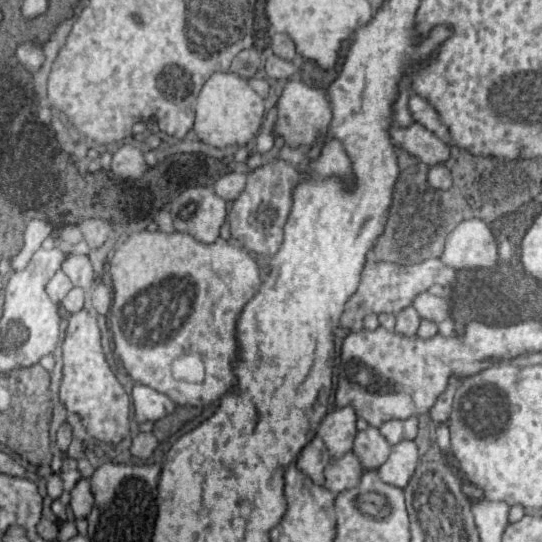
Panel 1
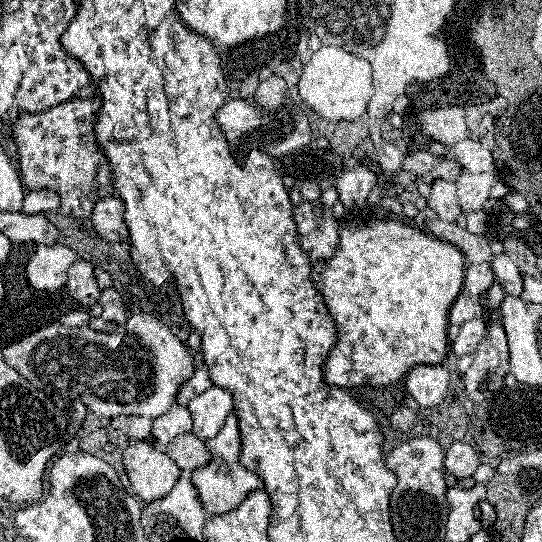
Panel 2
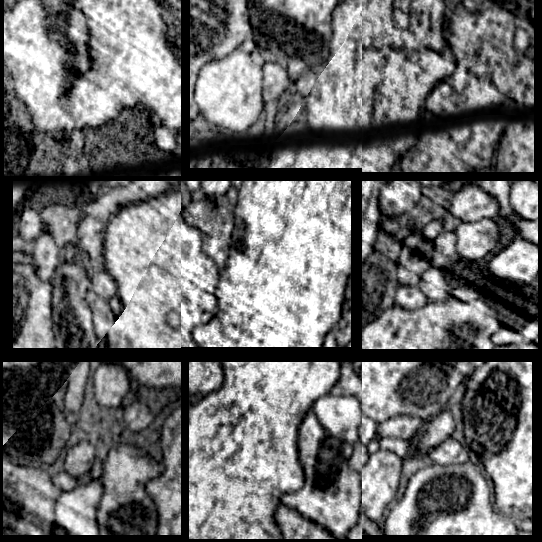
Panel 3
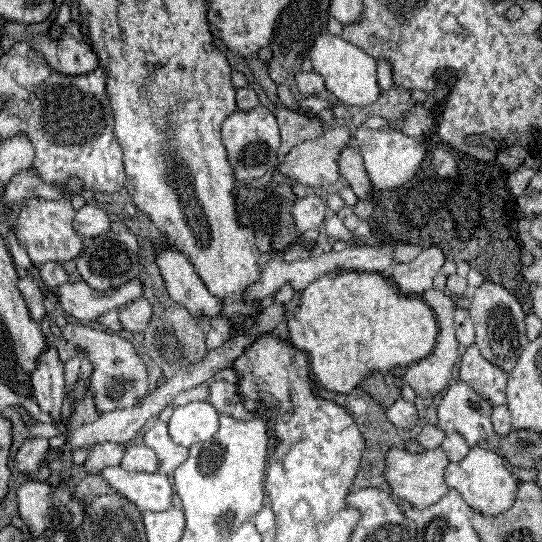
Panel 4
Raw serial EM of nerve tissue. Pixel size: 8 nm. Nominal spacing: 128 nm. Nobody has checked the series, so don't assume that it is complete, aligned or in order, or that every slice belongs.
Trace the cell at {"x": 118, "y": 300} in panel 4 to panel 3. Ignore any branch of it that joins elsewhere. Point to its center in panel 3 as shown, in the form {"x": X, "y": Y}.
{"x": 521, "y": 262}

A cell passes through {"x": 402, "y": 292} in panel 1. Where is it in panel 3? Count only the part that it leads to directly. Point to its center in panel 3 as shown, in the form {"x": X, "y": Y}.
{"x": 444, "y": 248}

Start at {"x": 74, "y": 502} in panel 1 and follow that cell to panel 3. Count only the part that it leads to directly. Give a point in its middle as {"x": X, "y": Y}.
{"x": 78, "y": 461}

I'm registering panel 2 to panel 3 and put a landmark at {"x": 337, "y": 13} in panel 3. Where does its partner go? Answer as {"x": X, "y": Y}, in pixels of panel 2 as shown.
{"x": 216, "y": 29}

